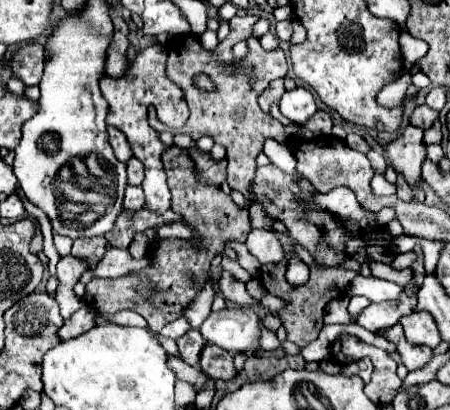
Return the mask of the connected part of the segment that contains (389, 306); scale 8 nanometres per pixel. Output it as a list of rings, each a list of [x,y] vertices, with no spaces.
[[[405,291],[399,295],[399,301],[383,301],[383,303],[371,303],[359,317],[357,323],[369,331],[379,331],[395,325],[399,317],[411,315],[415,311],[417,295],[407,295]]]

